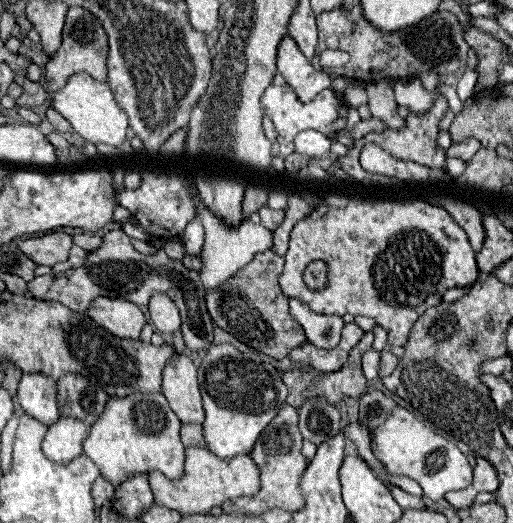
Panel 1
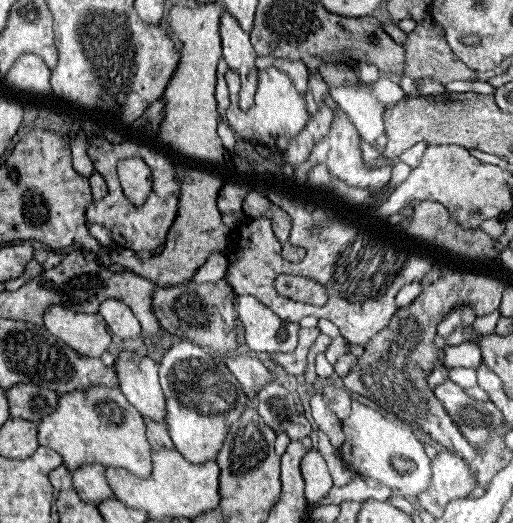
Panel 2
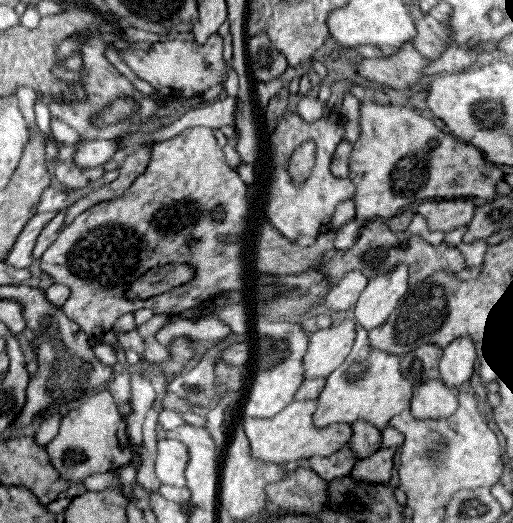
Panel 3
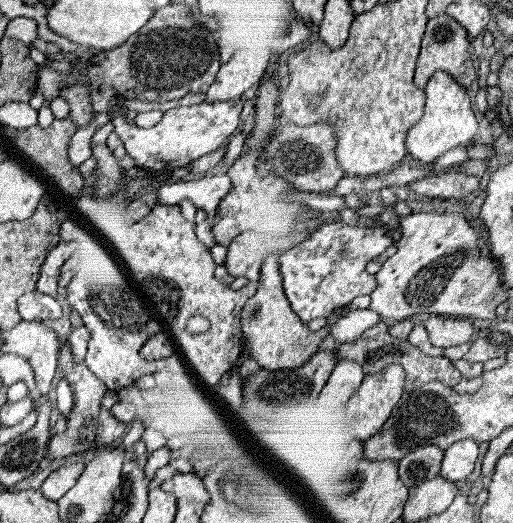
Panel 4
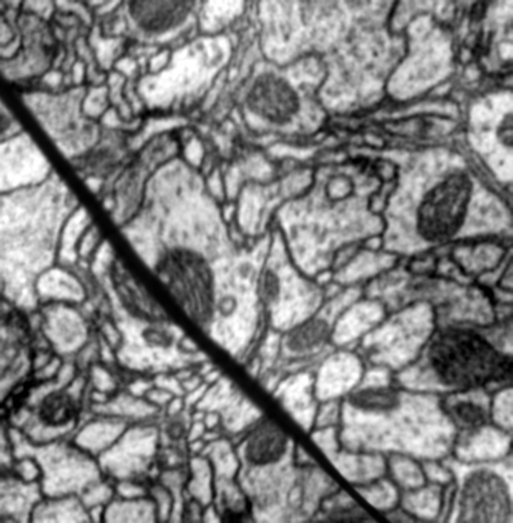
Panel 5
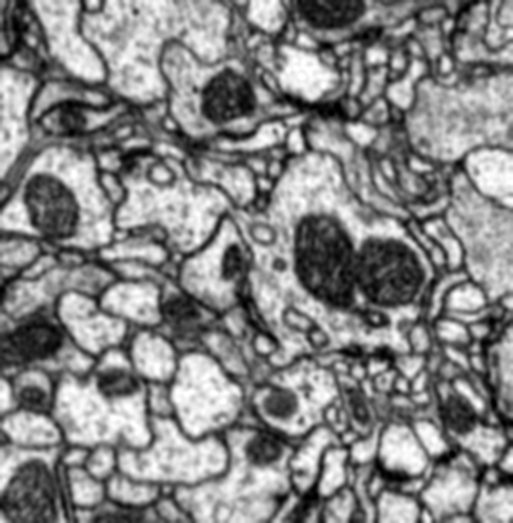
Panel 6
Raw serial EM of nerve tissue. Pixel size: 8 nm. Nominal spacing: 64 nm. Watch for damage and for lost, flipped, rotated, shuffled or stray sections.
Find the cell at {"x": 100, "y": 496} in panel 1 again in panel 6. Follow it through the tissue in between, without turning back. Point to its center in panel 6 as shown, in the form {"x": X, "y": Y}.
{"x": 76, "y": 458}

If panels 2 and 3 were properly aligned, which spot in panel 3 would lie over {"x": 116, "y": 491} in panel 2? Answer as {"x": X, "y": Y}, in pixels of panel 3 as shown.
{"x": 337, "y": 447}

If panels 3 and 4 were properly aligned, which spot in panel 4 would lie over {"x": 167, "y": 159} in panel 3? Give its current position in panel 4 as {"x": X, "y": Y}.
{"x": 138, "y": 239}

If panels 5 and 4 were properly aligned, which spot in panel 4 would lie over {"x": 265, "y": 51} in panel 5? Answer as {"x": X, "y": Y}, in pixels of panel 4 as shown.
{"x": 287, "y": 110}

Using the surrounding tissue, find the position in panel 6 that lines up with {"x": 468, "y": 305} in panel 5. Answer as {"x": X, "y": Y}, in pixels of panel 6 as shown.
{"x": 27, "y": 295}

